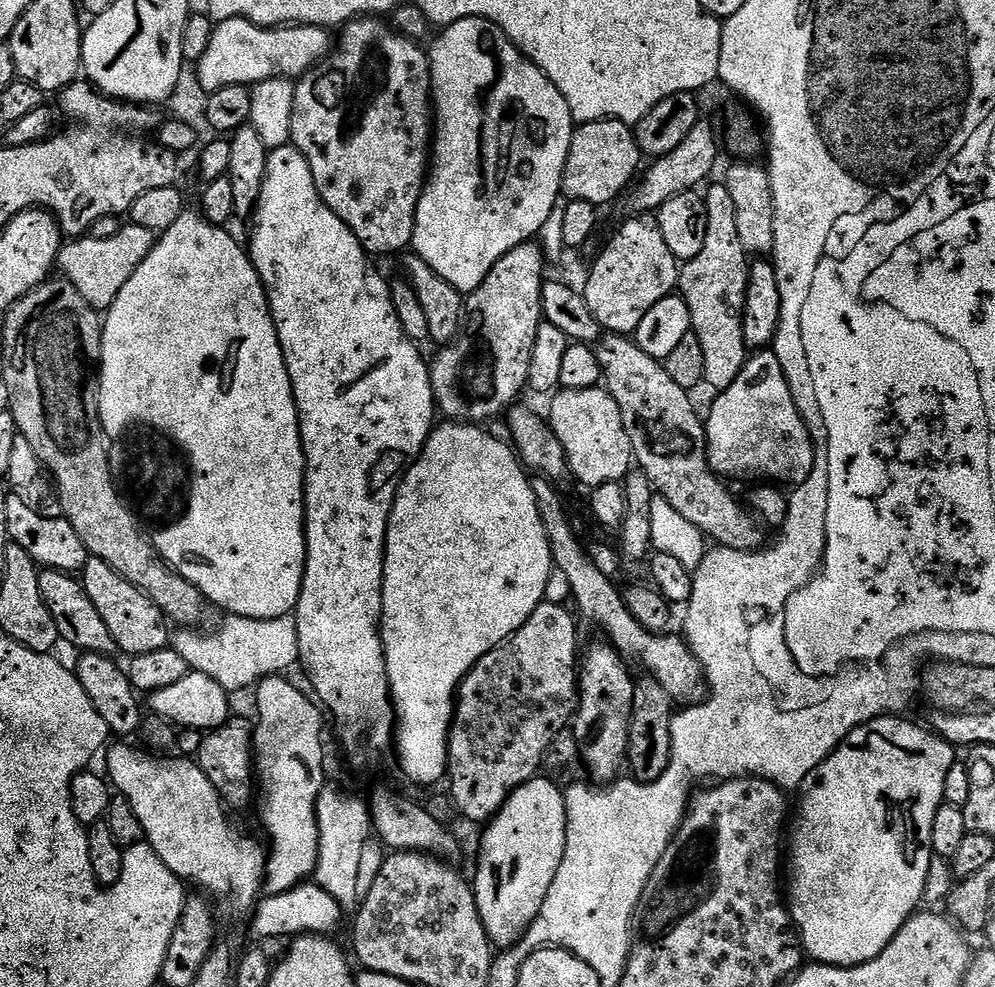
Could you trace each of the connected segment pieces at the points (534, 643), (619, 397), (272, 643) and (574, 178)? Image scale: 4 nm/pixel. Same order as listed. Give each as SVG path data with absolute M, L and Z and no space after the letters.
M547 602L540 604L534 614L521 628L511 636L506 643L499 644L490 654L483 656L474 667L464 675L464 680L456 693L454 701L454 715L452 717L452 730L448 733L448 774L446 784L452 787L452 800L456 803L456 808L468 820L473 820L479 826L487 825L489 820L494 819L500 812L500 807L510 798L510 794L518 786L522 786L528 780L537 779L541 771L544 755L554 742L554 738L559 732L565 731L573 723L578 707L578 652L576 656L576 647L580 640L576 637L577 617L568 613L569 609L562 604L549 604Z
M604 334L595 345L595 350L604 371L603 383L614 398L614 402L618 402L618 410L622 410L622 422L626 426L626 434L630 434L635 463L639 471L645 472L650 478L653 489L664 496L687 521L692 522L704 533L709 541L715 542L719 547L734 548L743 552L757 551L765 543L764 532L759 528L761 525L757 517L743 503L740 505L732 497L731 490L724 485L727 483L709 468L708 429L701 413L700 416L696 413L696 408L688 397L691 396L689 389L678 386L678 382L674 382L674 378L666 374L663 363L642 351L635 339Z
M291 615L273 620L251 620L241 616L223 617L217 632L196 632L195 627L188 626L171 637L171 647L182 658L186 658L189 669L201 672L214 682L218 682L230 694L236 694L243 688L251 689L265 676L287 673L287 668L296 668L300 651L298 650L298 630Z
M595 120L579 125L573 131L570 154L566 158L563 195L568 200L585 200L597 206L608 204L620 195L623 197L629 185L637 179L641 171L640 160L642 153L633 125L620 120Z

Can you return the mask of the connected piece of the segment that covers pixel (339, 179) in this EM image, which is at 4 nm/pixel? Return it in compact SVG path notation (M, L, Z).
M372 14L349 20L347 24L343 25L341 32L344 33L341 34L340 40L338 36L328 55L315 68L311 68L295 81L296 93L294 94L291 138L291 143L306 158L306 162L310 166L310 174L314 174L314 186L318 190L322 202L326 202L326 206L330 206L330 210L334 210L334 214L338 214L338 218L342 218L342 222L346 222L346 226L350 226L350 230L356 235L360 245L376 258L392 256L395 252L402 251L404 247L407 249L412 243L416 211L420 195L424 193L424 182L430 167L430 145L434 139L432 75L428 65L428 53L423 47L420 49L416 45L419 43L413 37L405 36L391 23L383 24L380 20L383 19Z

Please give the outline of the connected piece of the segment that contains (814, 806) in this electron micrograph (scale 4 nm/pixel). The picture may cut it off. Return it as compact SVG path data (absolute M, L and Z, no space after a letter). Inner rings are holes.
M887 715L876 717L865 724L858 725L836 749L829 752L826 759L800 783L800 809L796 812L796 821L791 821L792 837L786 840L786 876L788 872L788 888L786 884L786 903L792 913L792 922L800 933L800 943L813 961L821 964L833 964L839 968L852 968L856 964L865 964L882 950L902 930L906 921L921 907L926 890L926 874L930 870L930 862L934 855L930 842L930 830L934 830L934 814L938 814L941 804L945 803L944 787L946 774L950 774L950 766L957 763L958 752L953 745L947 744L941 736L936 735L931 727L923 723L915 724L903 715Z

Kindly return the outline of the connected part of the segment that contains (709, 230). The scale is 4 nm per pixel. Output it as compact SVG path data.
M722 182L707 185L708 192L703 193L706 202L706 242L696 257L683 261L678 281L679 295L683 296L690 310L692 331L702 342L702 355L706 357L706 374L704 384L707 387L723 390L742 374L742 366L748 360L750 349L746 346L746 338L742 338L742 314L746 306L746 290L748 289L749 253L742 246L742 238L738 234L738 226L734 219L734 201L730 199L730 190Z

